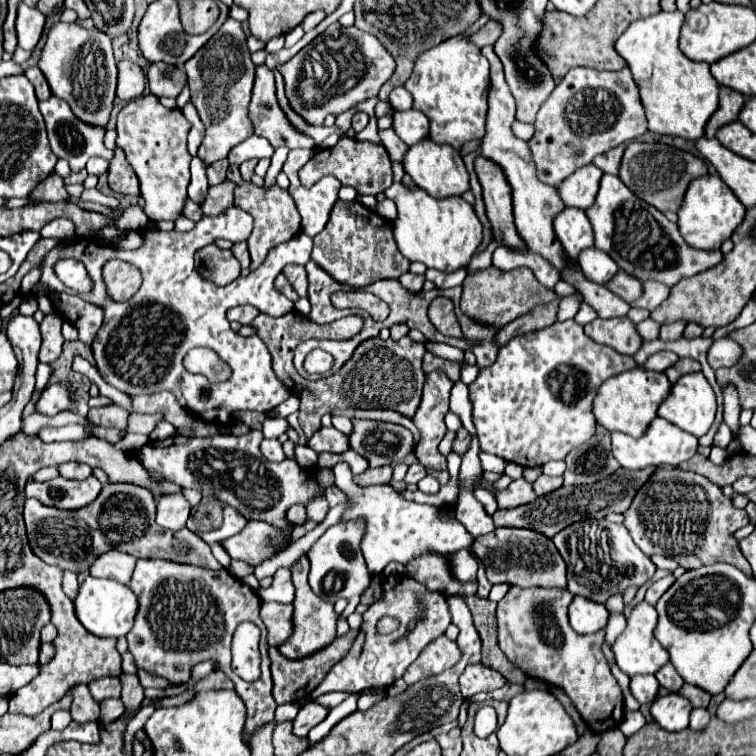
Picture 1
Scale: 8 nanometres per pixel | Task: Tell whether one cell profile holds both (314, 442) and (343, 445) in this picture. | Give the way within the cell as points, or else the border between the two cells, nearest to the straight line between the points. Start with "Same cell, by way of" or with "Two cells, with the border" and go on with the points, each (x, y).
Same cell, by way of (342, 444)

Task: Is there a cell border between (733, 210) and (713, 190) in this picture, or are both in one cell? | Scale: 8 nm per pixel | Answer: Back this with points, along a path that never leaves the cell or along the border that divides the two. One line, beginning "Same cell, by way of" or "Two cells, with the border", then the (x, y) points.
Same cell, by way of (721, 216)

